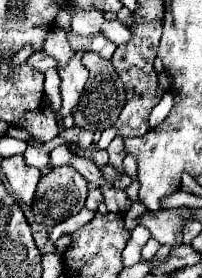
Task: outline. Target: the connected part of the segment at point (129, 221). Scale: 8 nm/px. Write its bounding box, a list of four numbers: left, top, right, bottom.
[124,203,146,231]

